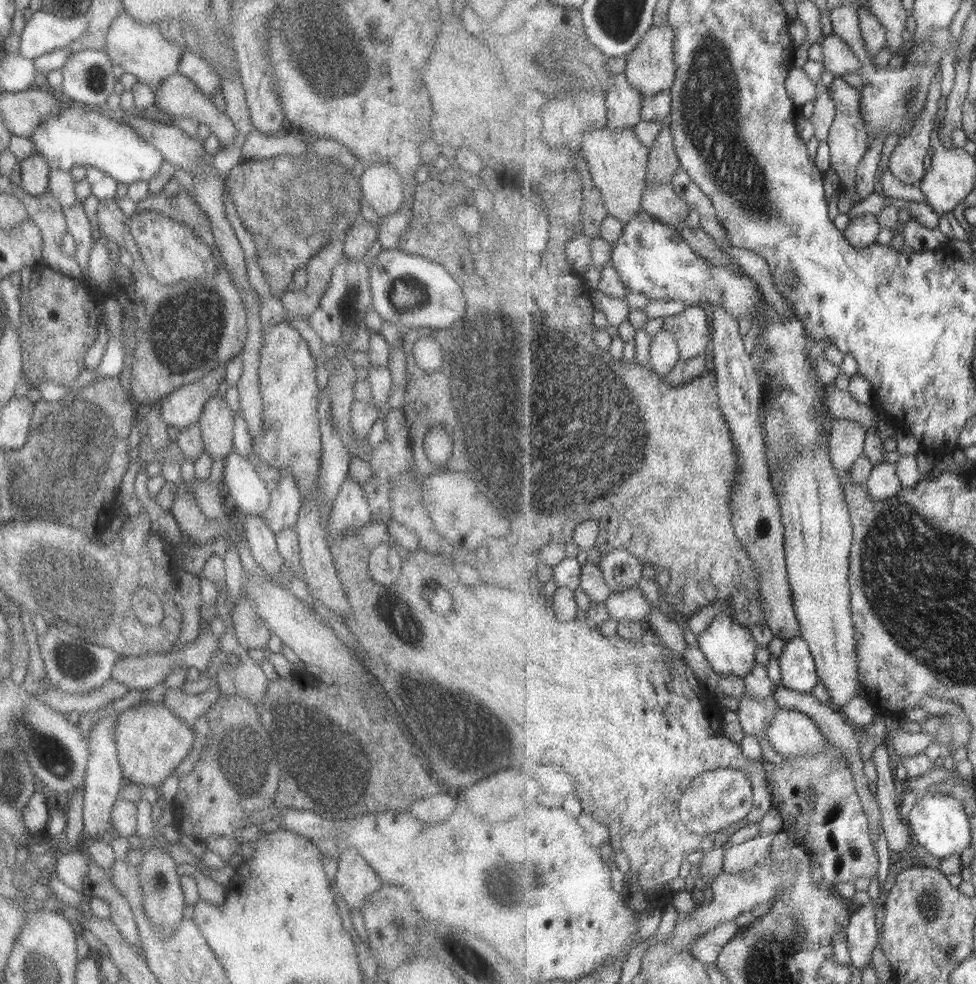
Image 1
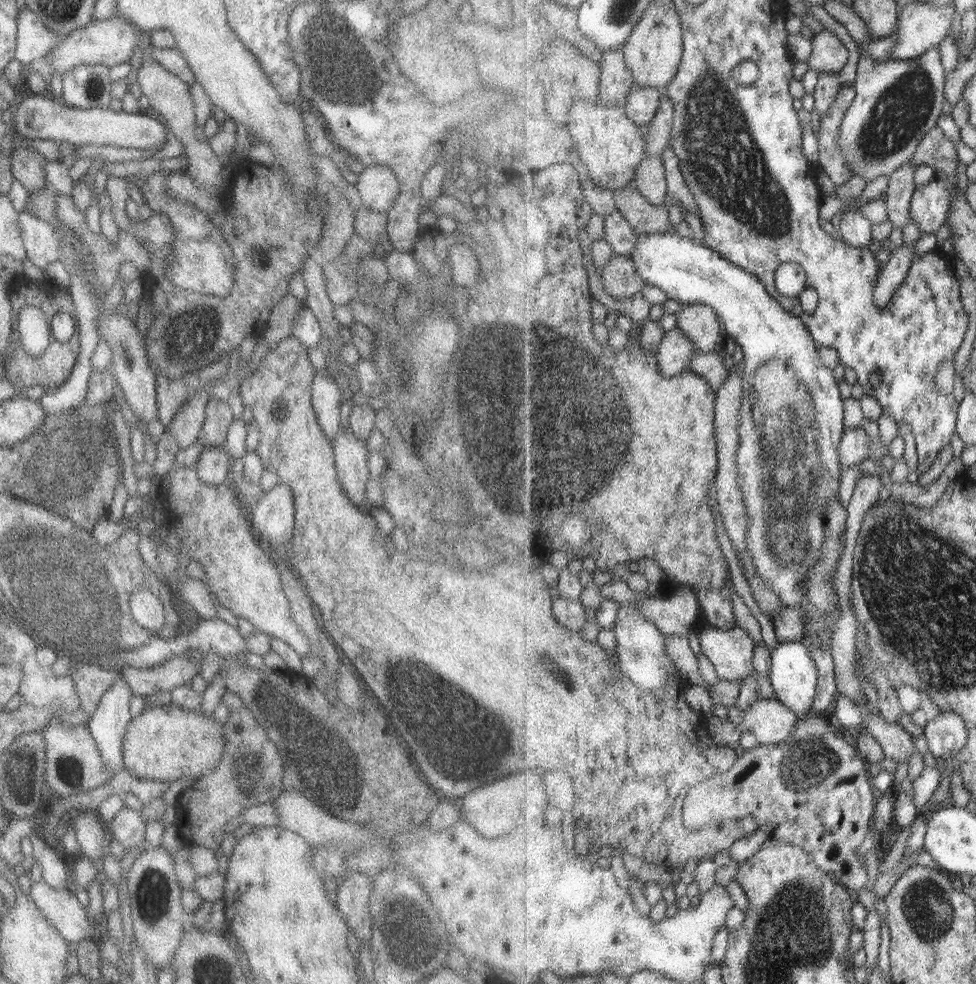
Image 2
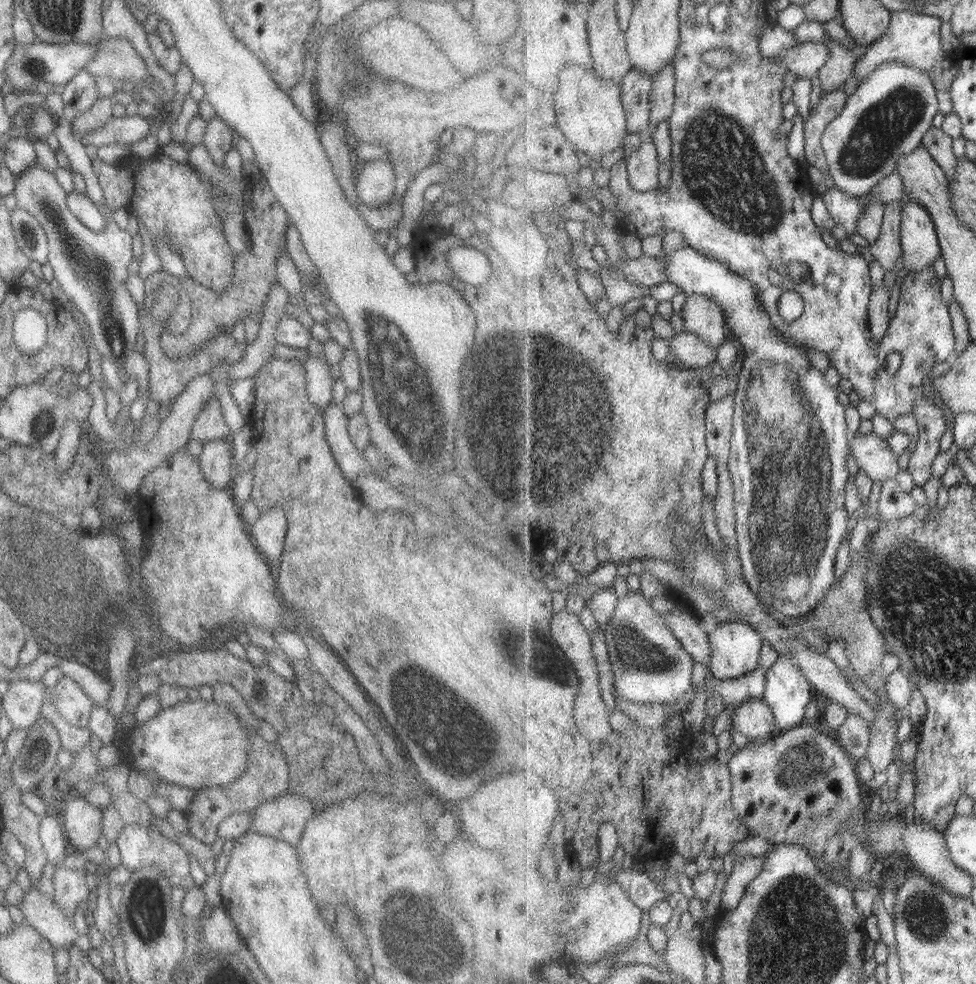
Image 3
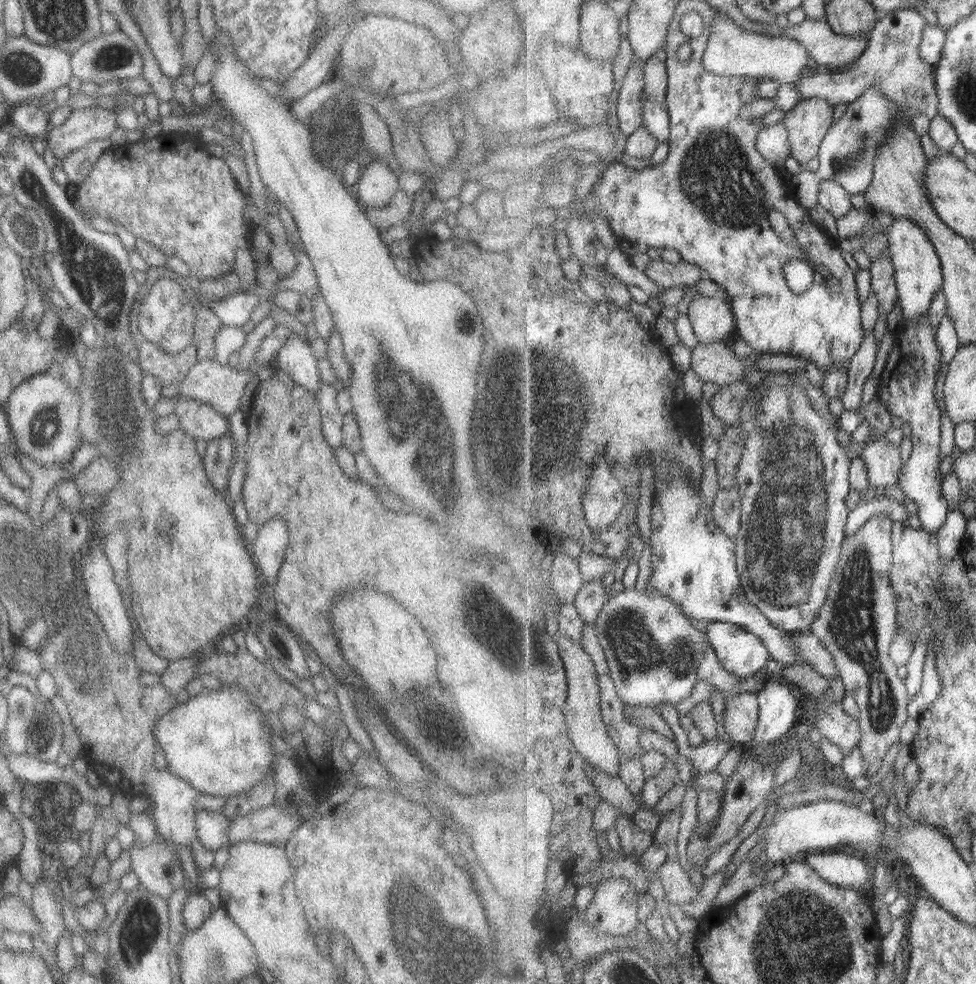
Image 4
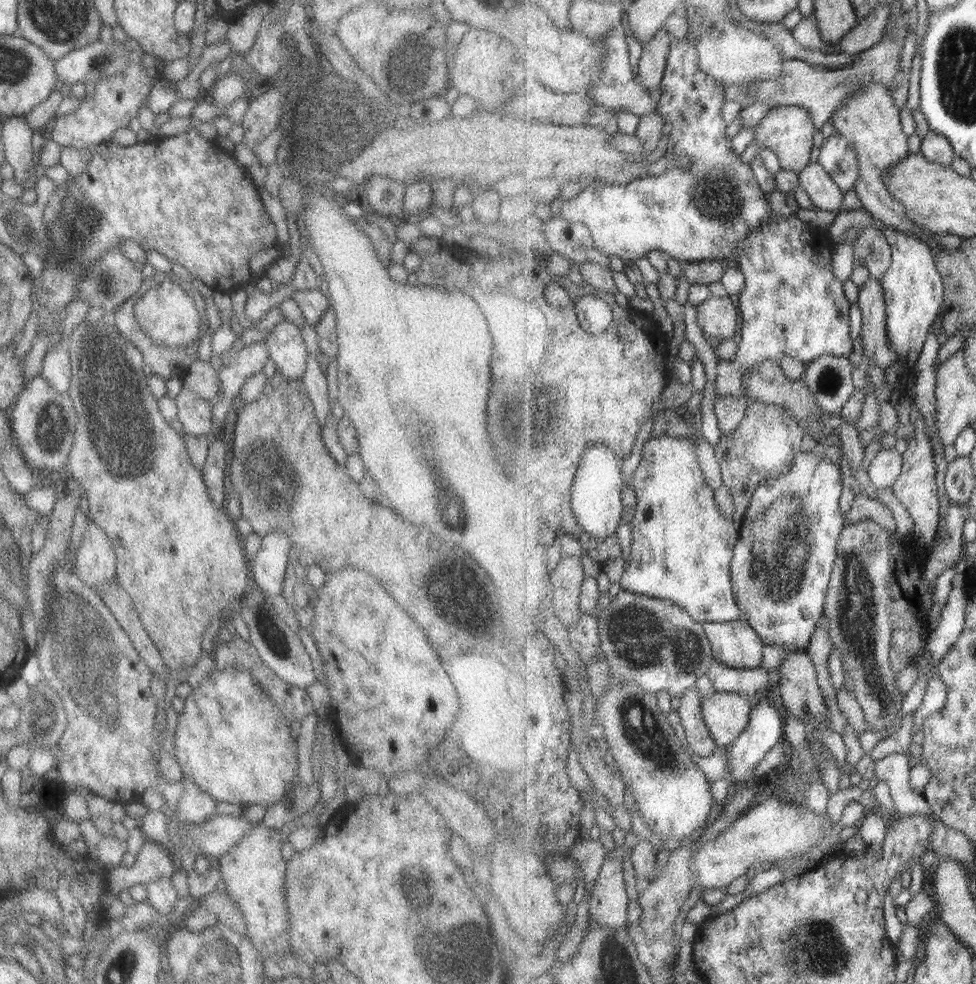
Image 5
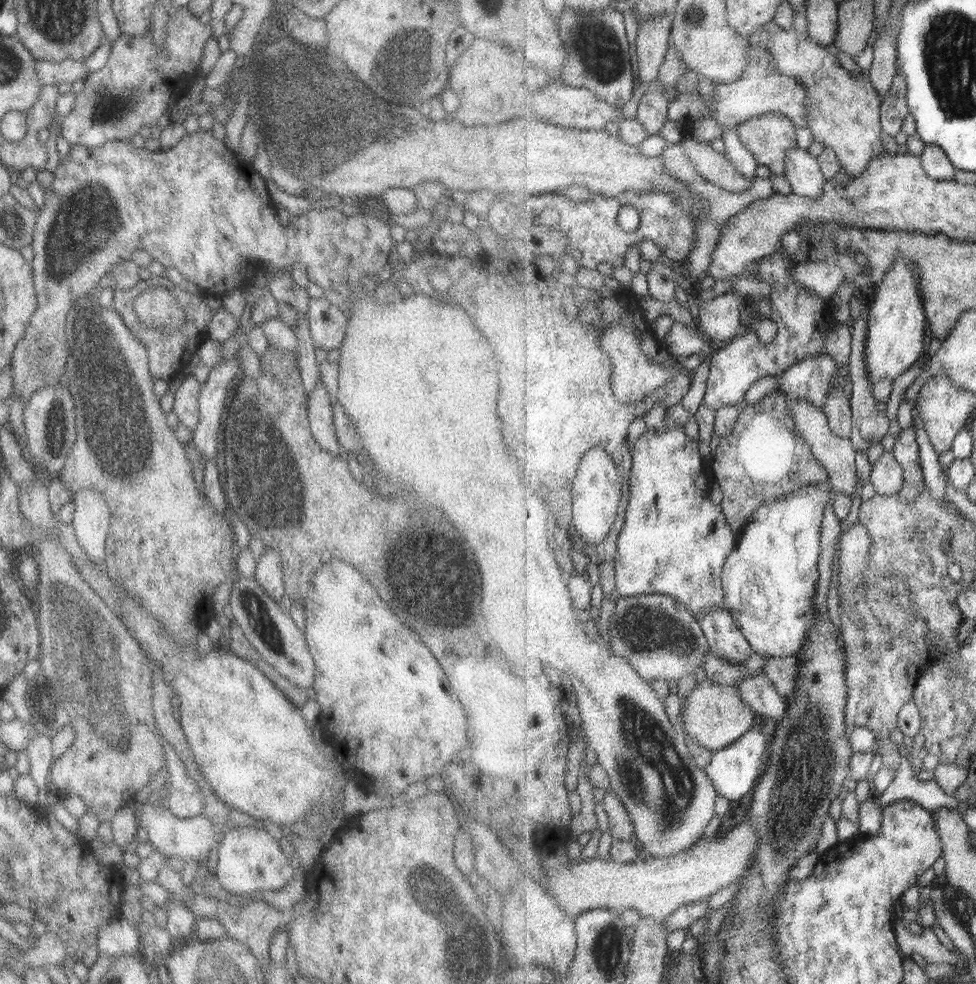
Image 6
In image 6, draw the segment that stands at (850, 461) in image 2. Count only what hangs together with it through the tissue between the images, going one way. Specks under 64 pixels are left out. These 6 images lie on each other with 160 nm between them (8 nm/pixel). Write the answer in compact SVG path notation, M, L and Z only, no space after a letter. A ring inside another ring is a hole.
M884 451L874 462L869 475L869 482L875 486L878 494L893 496L899 494L903 488L905 469L893 454Z

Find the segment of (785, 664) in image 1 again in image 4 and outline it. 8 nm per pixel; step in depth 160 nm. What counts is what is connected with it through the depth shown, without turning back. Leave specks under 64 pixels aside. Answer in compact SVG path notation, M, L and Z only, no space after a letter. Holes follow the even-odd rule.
M769 677L764 689L758 693L758 702L760 716L757 733L755 733L755 738L751 739L748 744L754 750L759 750L762 745L777 742L779 738L783 738L801 721L799 716L801 700L793 694L792 683L787 680Z

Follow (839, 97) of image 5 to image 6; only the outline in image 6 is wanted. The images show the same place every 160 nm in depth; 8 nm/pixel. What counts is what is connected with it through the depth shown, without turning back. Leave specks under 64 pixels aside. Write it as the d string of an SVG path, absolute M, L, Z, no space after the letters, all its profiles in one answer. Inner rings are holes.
M757 46L748 48L747 68L741 75L741 80L729 84L713 84L714 96L708 109L711 110L713 119L722 126L723 133L730 129L737 129L739 125L753 118L779 113L791 119L795 125L801 128L809 128L807 119L807 87L795 77L787 77L781 74L774 65L772 54L768 49Z

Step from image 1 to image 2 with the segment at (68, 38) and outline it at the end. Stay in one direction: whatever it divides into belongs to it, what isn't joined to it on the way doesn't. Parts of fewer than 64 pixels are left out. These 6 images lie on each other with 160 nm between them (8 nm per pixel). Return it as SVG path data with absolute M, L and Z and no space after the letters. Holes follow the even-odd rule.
M19 9L16 16L16 43L14 46L13 60L17 60L22 65L26 66L32 60L37 60L42 56L46 56L48 50L56 45L59 36L54 32L47 30L40 20L29 10Z

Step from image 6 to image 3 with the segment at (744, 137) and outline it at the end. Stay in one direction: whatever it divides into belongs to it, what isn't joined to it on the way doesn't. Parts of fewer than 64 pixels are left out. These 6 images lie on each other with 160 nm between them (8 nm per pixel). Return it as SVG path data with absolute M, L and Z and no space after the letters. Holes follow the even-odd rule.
M843 90L821 96L816 107L810 112L810 117L804 122L804 151L808 164L820 171L829 170L830 160L823 151L822 136L831 123L838 118L849 97Z

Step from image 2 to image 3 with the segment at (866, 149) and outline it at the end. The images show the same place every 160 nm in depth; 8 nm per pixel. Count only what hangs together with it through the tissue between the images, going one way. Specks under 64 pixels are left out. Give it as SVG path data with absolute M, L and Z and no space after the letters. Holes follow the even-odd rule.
M895 61L879 66L858 84L842 114L823 133L823 151L830 160L828 172L833 178L833 186L856 197L867 196L885 176L899 168L903 158L922 147L923 137L933 128L933 118L939 113L935 80L931 79L926 70Z

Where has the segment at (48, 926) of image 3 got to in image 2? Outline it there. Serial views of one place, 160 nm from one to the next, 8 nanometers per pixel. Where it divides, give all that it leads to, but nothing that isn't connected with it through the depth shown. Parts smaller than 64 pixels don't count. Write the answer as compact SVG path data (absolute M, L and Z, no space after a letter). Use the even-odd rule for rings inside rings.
M41 880L31 883L28 891L36 909L54 926L67 945L91 936L95 924L90 925L87 921L88 914L77 901L74 892L51 888Z

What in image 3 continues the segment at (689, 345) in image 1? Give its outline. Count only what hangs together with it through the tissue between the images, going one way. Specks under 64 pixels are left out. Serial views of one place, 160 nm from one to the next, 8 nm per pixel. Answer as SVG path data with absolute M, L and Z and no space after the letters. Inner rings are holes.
M697 293L687 294L681 316L686 332L696 334L709 346L721 346L727 340L728 322L723 307L712 298Z

